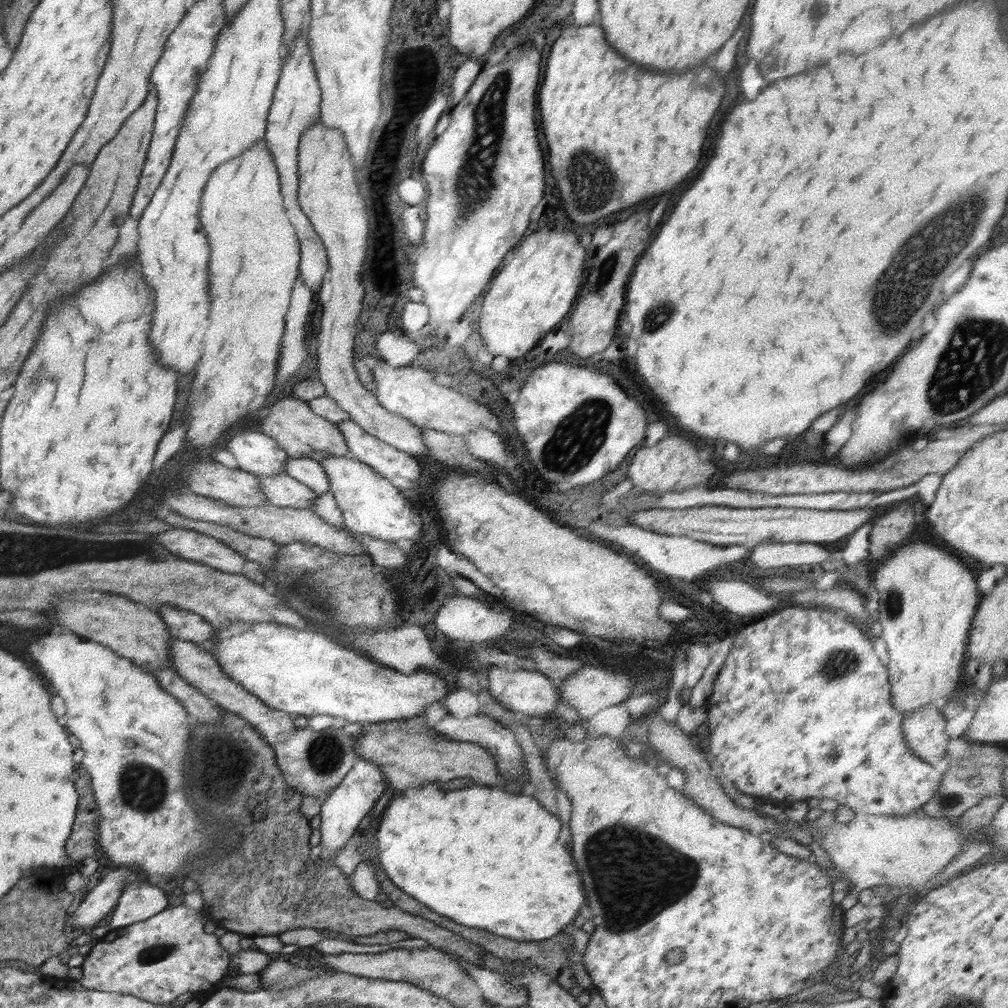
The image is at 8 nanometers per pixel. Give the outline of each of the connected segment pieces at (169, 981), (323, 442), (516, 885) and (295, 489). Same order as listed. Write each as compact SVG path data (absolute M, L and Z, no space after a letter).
M184 904L167 907L159 914L143 922L132 924L124 930L108 931L87 953L84 963L80 966L82 978L79 982L92 990L136 995L148 1002L167 1006L172 1006L175 998L185 992L192 992L195 995L204 992L208 997L222 988L221 986L227 978L227 967L231 954L222 948L219 942L220 938L217 938L214 933L206 934L204 932L200 911Z
M294 397L277 400L269 408L260 404L260 430L272 438L292 458L312 459L316 462L332 456L349 457L348 446L339 427L315 414L307 401Z
M428 782L388 803L376 840L380 864L390 882L437 914L497 936L538 941L562 933L586 904L582 878L572 854L570 850L566 854L566 848L558 844L560 830L560 819L530 795L482 785L443 790L442 783Z
M280 474L274 477L258 477L260 489L270 505L286 508L310 509L316 496L309 486L299 482L292 476Z

